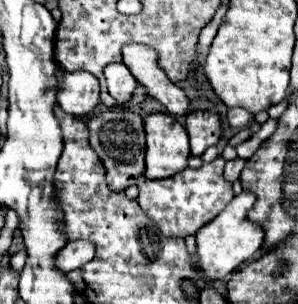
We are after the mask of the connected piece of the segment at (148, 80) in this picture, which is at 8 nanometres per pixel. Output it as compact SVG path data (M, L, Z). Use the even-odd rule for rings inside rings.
M130 43L122 49L122 63L130 69L134 79L146 89L148 97L154 97L162 103L170 115L186 115L190 109L190 101L184 91L174 85L164 69L158 67L158 53L146 45Z

